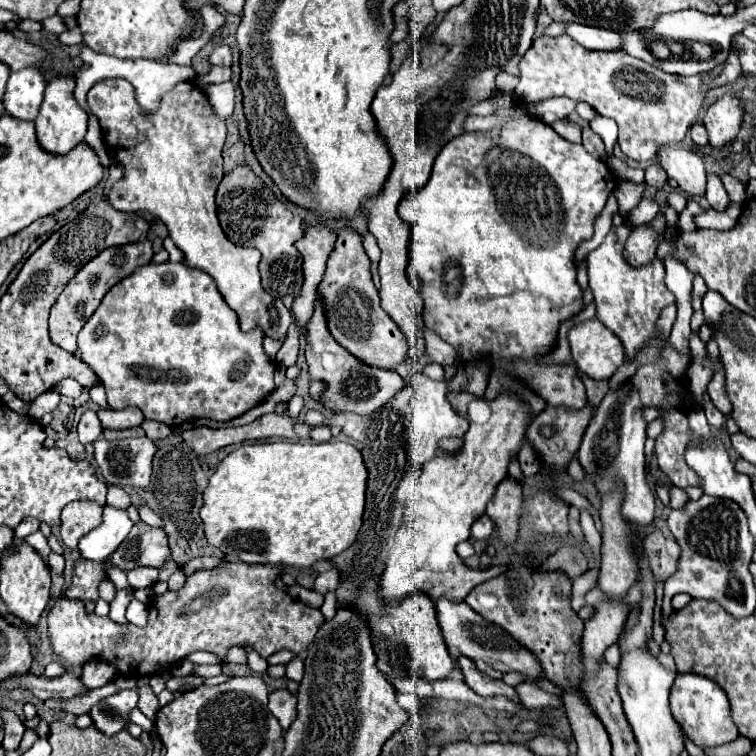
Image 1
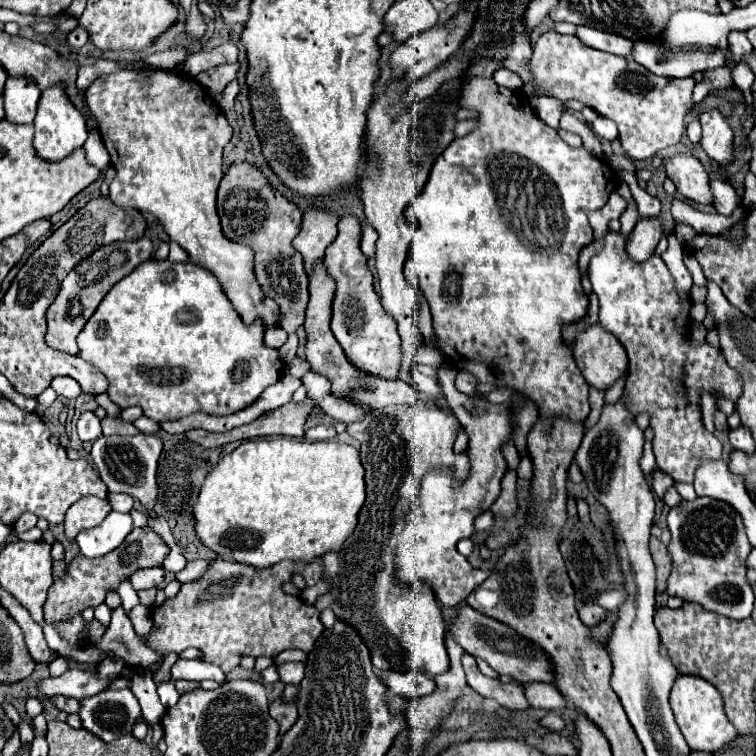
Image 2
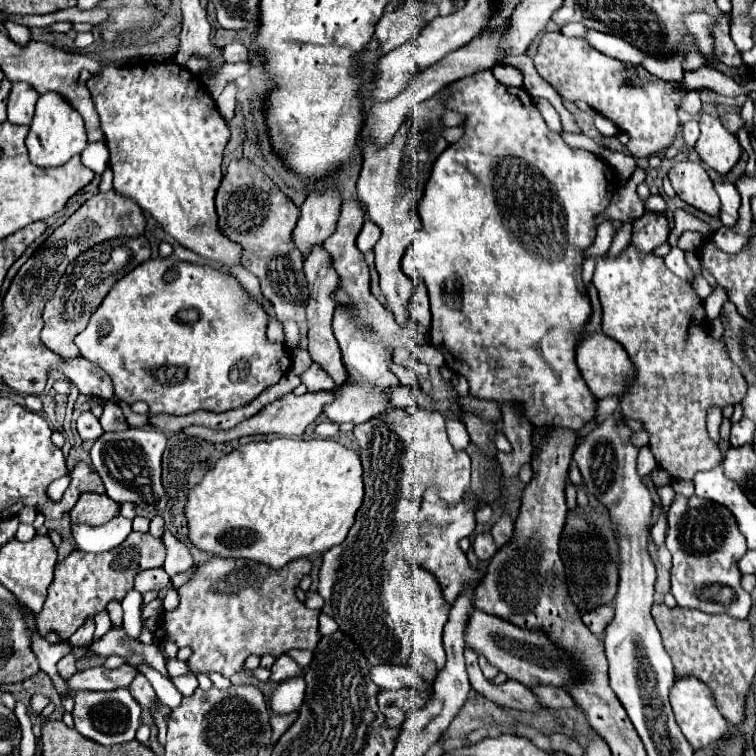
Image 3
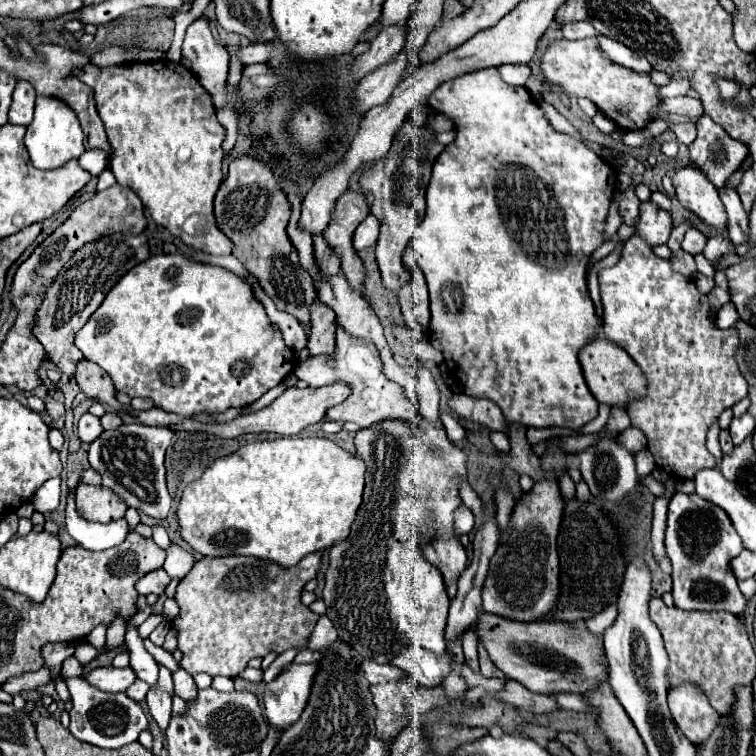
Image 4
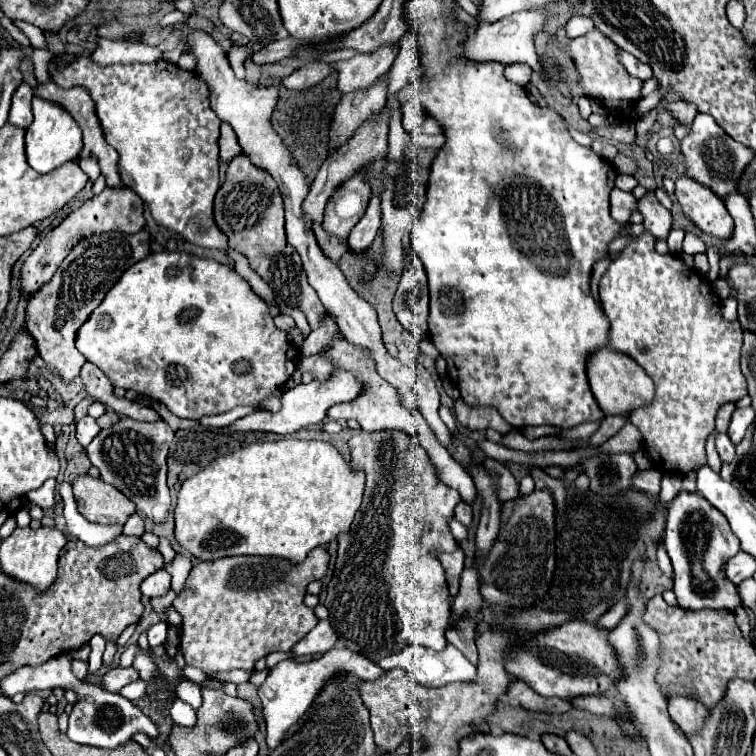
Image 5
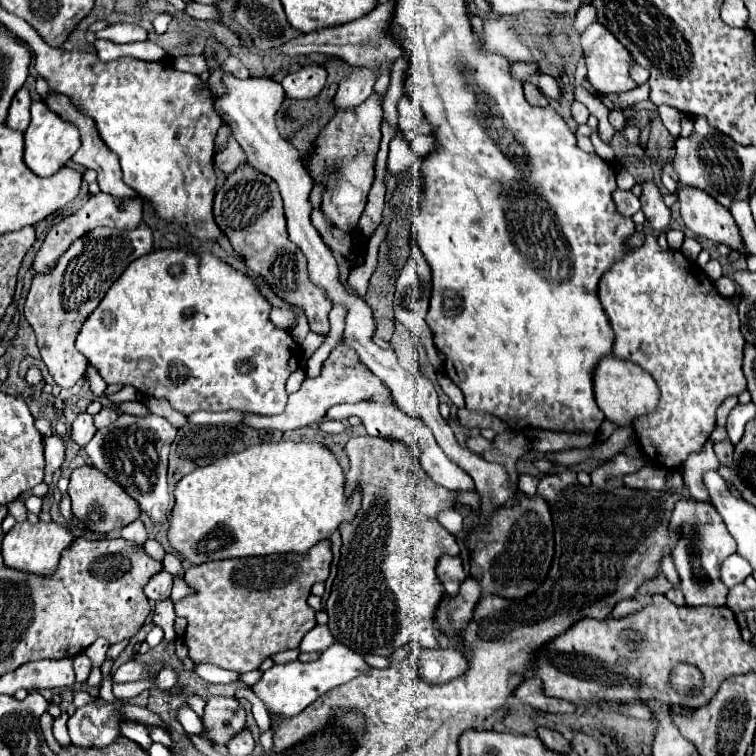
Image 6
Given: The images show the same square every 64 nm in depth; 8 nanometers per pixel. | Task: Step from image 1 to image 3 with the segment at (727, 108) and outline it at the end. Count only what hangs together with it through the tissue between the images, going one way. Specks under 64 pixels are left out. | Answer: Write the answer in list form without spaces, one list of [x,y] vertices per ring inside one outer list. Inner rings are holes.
[[[702,116],[696,152],[718,174],[726,174],[738,162],[742,148],[736,136],[730,134],[718,118]]]

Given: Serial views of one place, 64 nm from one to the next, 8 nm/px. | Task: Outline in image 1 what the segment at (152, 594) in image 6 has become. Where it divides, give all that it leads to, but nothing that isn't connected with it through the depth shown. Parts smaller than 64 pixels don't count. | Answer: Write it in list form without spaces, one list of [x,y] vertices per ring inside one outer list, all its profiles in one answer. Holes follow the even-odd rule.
[[[132,568],[128,570],[128,582],[134,588],[148,588],[158,582],[158,568]]]

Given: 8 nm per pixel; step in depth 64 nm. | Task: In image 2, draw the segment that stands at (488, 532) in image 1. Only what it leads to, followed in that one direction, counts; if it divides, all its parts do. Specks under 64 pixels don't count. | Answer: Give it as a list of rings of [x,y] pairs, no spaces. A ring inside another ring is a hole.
[[[486,510],[484,514],[480,514],[478,518],[476,518],[476,522],[474,522],[474,526],[476,526],[476,532],[488,532],[490,528],[492,528],[492,524],[494,524],[494,516]]]

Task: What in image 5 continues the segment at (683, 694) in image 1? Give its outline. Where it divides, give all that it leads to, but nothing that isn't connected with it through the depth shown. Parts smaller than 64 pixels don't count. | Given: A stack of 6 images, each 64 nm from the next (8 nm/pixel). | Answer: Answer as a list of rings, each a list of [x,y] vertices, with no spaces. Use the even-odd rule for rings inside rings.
[[[670,696],[668,700],[670,718],[680,726],[684,734],[700,732],[708,720],[708,710],[710,708],[692,696]]]

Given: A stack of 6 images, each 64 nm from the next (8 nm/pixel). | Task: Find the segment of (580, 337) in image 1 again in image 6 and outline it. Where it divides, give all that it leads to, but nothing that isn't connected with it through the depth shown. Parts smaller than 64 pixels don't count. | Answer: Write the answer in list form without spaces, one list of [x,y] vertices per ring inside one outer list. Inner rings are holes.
[[[608,354],[594,368],[594,396],[608,420],[616,422],[618,426],[626,426],[632,424],[636,416],[654,412],[660,392],[654,378],[640,366],[634,366],[628,360],[620,360],[614,354]]]

